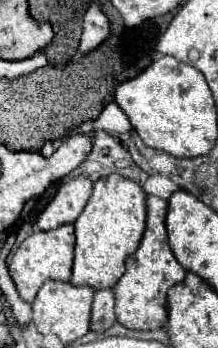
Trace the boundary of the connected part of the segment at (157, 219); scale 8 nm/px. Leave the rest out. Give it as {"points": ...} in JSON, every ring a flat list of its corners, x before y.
{"points":[[157,196,147,198,147,228,141,240,141,246,135,254,127,258,127,272,121,276,115,292,115,314,117,320,131,330,157,330,167,324,167,290,177,282,183,282,185,268,175,260,165,230,167,200]]}

